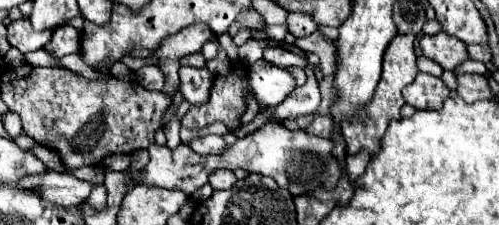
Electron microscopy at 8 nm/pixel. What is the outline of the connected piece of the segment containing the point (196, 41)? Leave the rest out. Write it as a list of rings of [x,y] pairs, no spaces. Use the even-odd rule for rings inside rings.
[[[192,24],[186,26],[184,30],[180,30],[178,34],[168,36],[154,52],[152,58],[158,60],[158,68],[164,72],[166,76],[166,88],[164,92],[168,92],[170,96],[178,90],[178,68],[180,68],[180,58],[200,52],[204,42],[208,42],[212,36],[212,30],[208,30],[208,26],[204,24]]]

